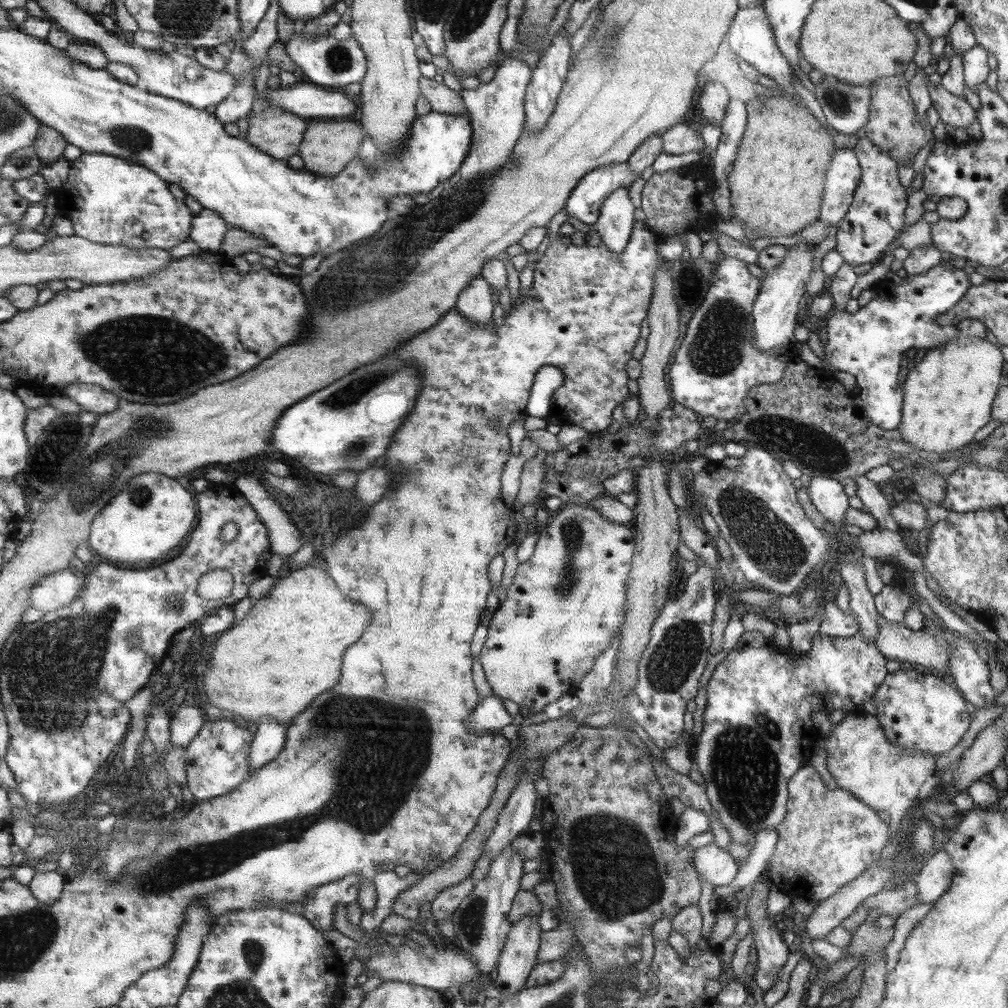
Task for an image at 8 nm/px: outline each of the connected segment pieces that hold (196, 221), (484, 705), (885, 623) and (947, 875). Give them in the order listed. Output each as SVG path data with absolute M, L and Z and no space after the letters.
M203 208L197 215L193 216L189 239L196 242L204 252L219 253L229 227L215 210Z
M493 694L480 700L479 706L467 716L466 725L471 732L486 734L491 731L500 731L512 722L512 717L502 706L500 699Z
M879 619L875 644L888 661L911 663L921 667L946 671L950 661L951 646L929 630L914 631L904 623Z
M936 849L923 864L922 872L916 875L919 903L936 902L947 894L954 870L950 855L942 849Z

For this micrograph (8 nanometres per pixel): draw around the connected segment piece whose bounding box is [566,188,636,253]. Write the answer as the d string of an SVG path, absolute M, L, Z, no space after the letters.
M629 188L614 190L600 209L600 216L596 224L584 224L578 218L568 215L566 220L575 229L588 233L596 231L601 236L602 242L613 252L619 253L624 250L627 240L631 235L634 220L634 204L628 194Z

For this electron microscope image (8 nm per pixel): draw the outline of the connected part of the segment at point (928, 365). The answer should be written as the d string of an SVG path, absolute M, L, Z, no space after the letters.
M959 331L943 346L928 351L909 371L903 386L903 415L896 428L903 441L938 454L969 446L975 441L974 434L993 419L990 408L1001 387L1002 368L1002 352L993 343L964 337Z

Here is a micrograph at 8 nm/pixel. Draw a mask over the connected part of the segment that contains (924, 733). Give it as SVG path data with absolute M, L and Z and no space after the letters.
M898 670L879 686L874 694L876 720L882 724L888 742L908 750L919 750L940 756L954 748L970 726L966 700L958 690L928 674L920 676L913 670Z

